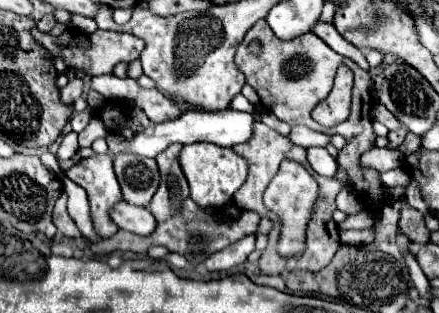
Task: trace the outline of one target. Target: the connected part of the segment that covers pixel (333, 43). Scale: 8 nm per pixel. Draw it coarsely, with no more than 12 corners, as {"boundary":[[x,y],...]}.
{"boundary":[[318,20],[312,32],[334,52],[370,68],[364,54],[338,34],[332,22]]}

